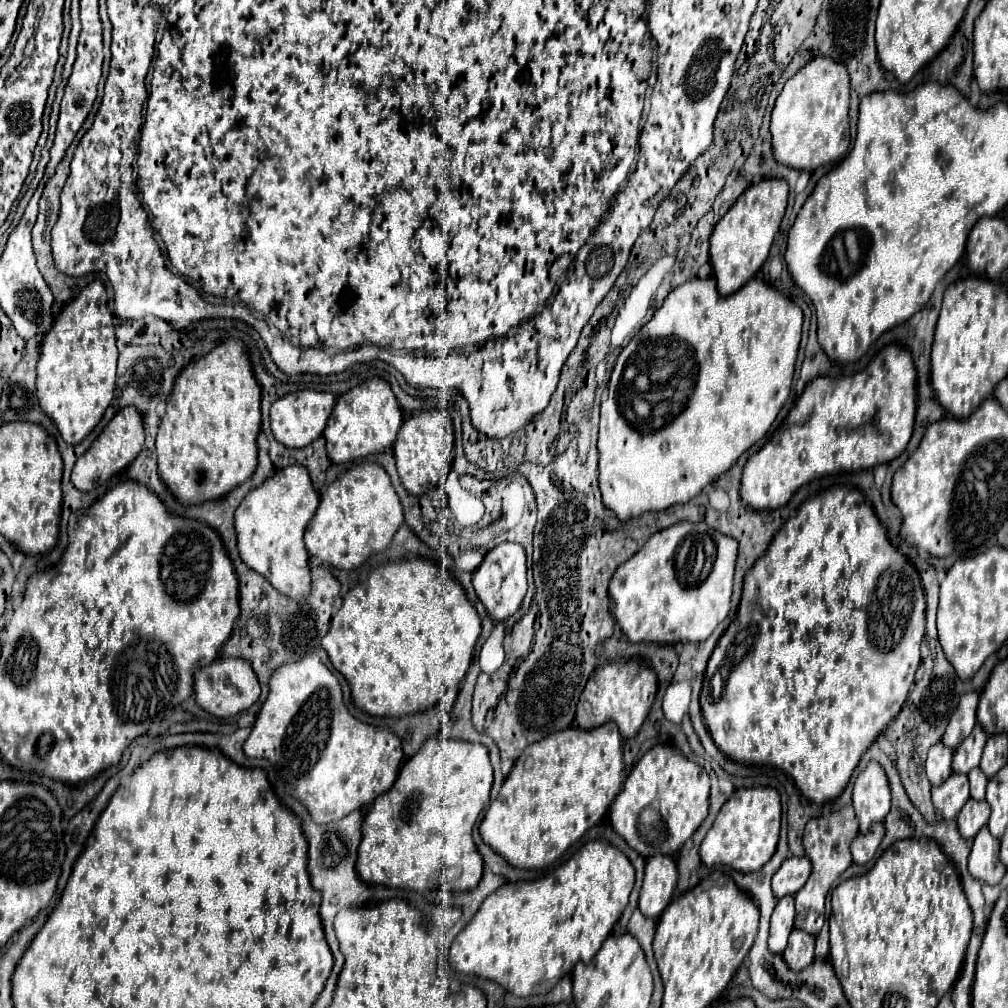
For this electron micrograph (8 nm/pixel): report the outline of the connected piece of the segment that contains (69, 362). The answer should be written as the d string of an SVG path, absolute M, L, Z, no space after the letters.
M96 279L64 307L52 329L46 333L38 359L36 389L40 407L56 423L68 445L78 445L102 419L114 397L116 361L118 349L114 321L108 309L108 293L102 281Z

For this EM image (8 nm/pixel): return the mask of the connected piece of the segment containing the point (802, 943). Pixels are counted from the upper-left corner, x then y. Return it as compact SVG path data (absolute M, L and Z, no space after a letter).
M794 929L782 957L792 971L802 971L814 961L814 937L806 931Z

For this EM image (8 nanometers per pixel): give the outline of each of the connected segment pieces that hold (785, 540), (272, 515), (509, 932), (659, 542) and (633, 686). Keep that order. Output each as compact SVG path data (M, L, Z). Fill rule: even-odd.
M838 485L838 487L833 486L824 490L822 495L816 495L816 497L807 499L802 503L800 509L798 509L798 513L786 521L784 529L776 533L776 537L774 537L772 543L768 545L766 553L764 553L764 555L754 563L754 567L746 573L746 577L744 577L744 587L742 587L742 597L740 597L738 617L730 623L730 627L726 629L726 633L720 637L720 641L718 641L714 653L712 653L712 659L708 661L708 671L706 671L706 675L704 675L704 687L702 687L702 695L700 695L700 707L702 707L704 721L706 721L706 725L708 725L708 731L710 731L712 739L714 739L716 747L718 747L720 751L724 751L724 755L728 755L732 761L738 761L738 763L744 763L744 765L774 765L776 769L786 771L786 773L794 779L794 783L796 783L796 787L800 789L800 793L802 793L804 797L808 797L810 801L814 801L814 803L826 803L826 801L838 799L838 797L842 795L842 791L846 789L846 785L848 785L848 781L850 781L850 775L852 775L852 771L856 769L856 765L858 765L860 757L864 755L864 751L866 751L866 749L876 741L876 737L886 729L886 725L892 721L892 717L894 717L896 713L900 713L900 709L902 709L902 705L904 705L904 701L906 701L906 697L908 697L908 691L910 691L910 687L912 687L912 683L914 683L916 669L918 669L918 665L920 665L920 645L922 645L924 629L926 629L926 615L924 615L924 611L926 611L926 599L924 599L924 591L922 591L920 575L918 575L916 567L914 567L902 553L898 553L896 547L888 541L884 525L878 521L874 509L866 503L866 499L864 499L864 495L862 495L860 489L848 489L847 486Z
M304 467L278 469L260 487L252 489L234 513L234 529L240 559L256 573L264 575L272 587L292 599L304 599L312 589L308 551L304 545L304 531L316 507L320 495L314 491L308 471Z
M588 841L564 865L550 875L531 881L507 882L490 893L476 917L458 933L450 947L450 965L454 971L496 981L514 995L538 995L552 989L564 975L572 973L578 961L588 963L600 949L600 943L610 935L614 923L628 905L634 887L634 865L614 845L606 841Z
M680 521L668 529L654 533L636 555L632 555L624 565L616 569L608 587L614 619L626 639L630 643L648 641L658 645L676 645L682 641L698 643L708 639L716 625L722 623L730 613L736 555L738 543L708 527L706 523Z
M616 659L604 667L598 667L592 673L592 677L578 701L576 721L582 729L596 729L608 721L614 721L620 729L620 735L624 739L630 739L640 731L640 727L654 703L656 689L658 689L656 673L648 665L644 665L638 659L630 659L630 661Z

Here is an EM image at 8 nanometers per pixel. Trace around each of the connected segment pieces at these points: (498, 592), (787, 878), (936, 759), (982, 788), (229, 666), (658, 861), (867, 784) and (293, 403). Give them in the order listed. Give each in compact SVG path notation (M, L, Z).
M502 543L484 555L480 567L472 573L472 585L476 595L484 603L486 611L496 621L504 621L514 615L526 595L526 553L518 543Z
M788 857L772 877L774 897L782 899L784 895L796 895L796 891L804 887L810 875L810 869L812 867L806 857Z
M936 743L934 747L930 747L928 759L926 759L926 775L932 785L940 785L940 783L944 783L944 779L948 779L952 775L950 763L952 763L950 747L946 747L944 743Z
M972 769L970 775L968 775L968 779L970 779L970 797L976 799L976 801L984 801L988 777L980 769Z
M218 659L194 675L196 703L214 717L234 717L252 707L260 697L260 685L250 663L244 659Z
M654 855L646 861L644 883L638 903L638 909L642 911L644 917L658 919L662 915L664 907L668 907L668 903L672 901L676 881L678 881L678 873L672 857Z
M868 763L868 767L858 775L852 799L860 821L860 833L866 833L872 823L884 821L890 811L890 787L884 769L878 763Z
M296 391L296 393L288 393L286 397L278 399L272 403L270 409L270 427L274 433L274 439L278 443L282 443L284 447L306 447L312 441L316 441L324 427L326 421L334 409L336 397L332 393L318 393L318 391Z

